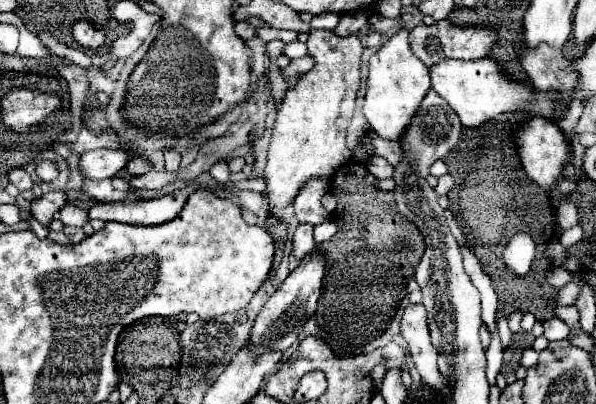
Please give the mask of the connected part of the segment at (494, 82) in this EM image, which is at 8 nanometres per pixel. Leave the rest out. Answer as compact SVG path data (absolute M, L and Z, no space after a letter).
M445 58L445 60L437 62L435 66L431 66L429 74L431 74L433 90L443 100L449 102L449 106L457 112L463 126L471 126L471 128L479 126L487 120L493 120L501 112L513 112L515 108L527 110L527 112L537 114L537 116L553 118L555 114L559 114L559 110L565 104L557 96L537 94L533 88L509 80L509 76L491 58L483 58L483 60L451 60L451 58Z

